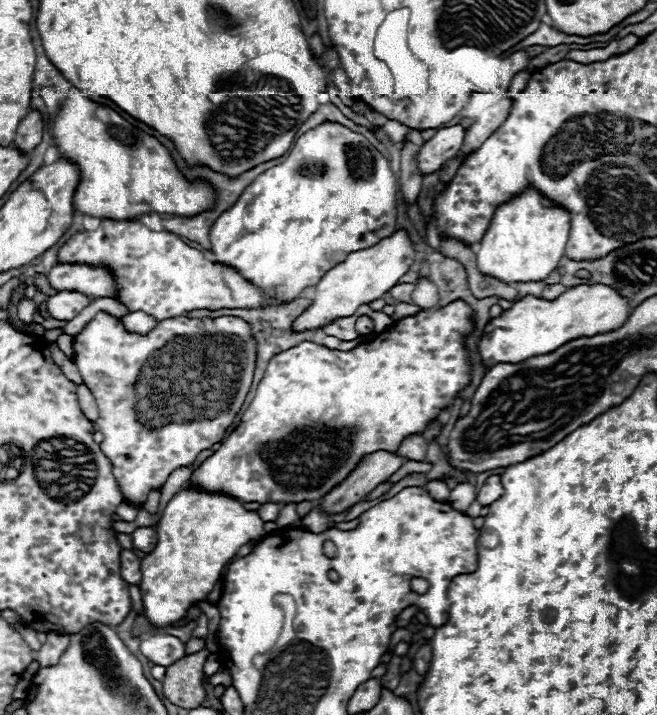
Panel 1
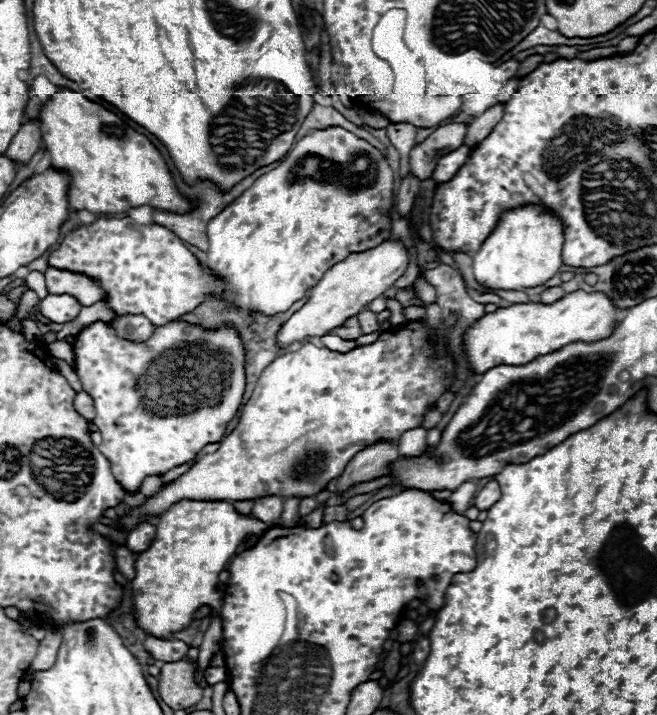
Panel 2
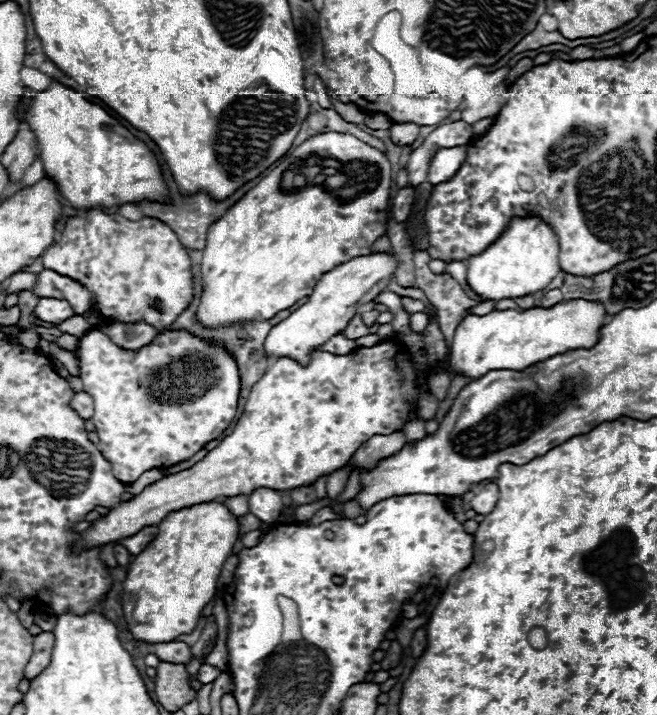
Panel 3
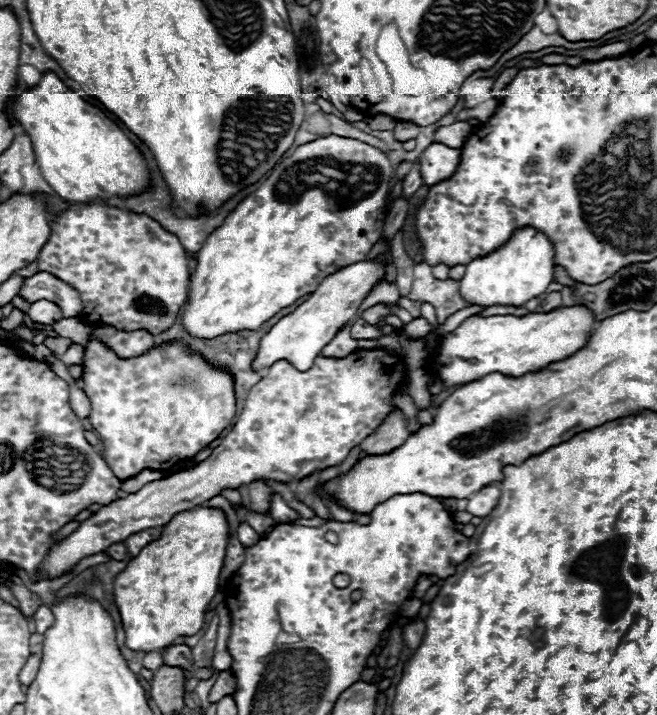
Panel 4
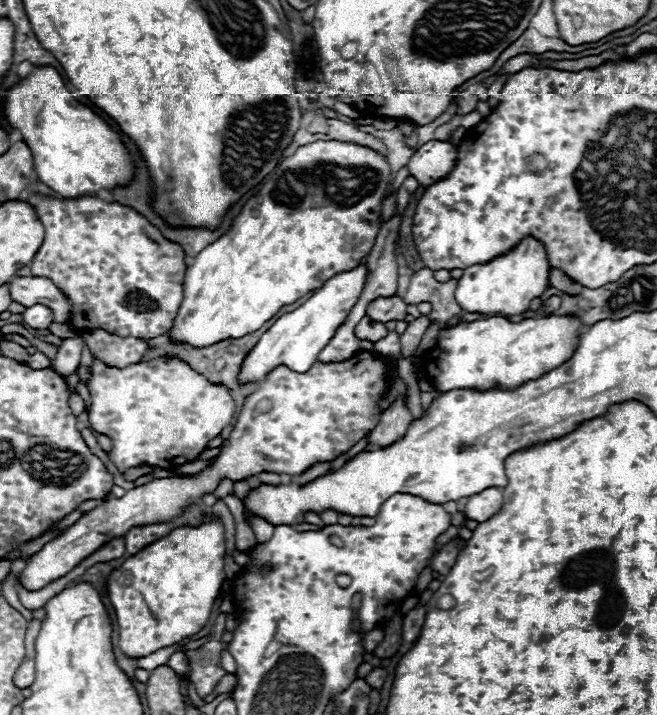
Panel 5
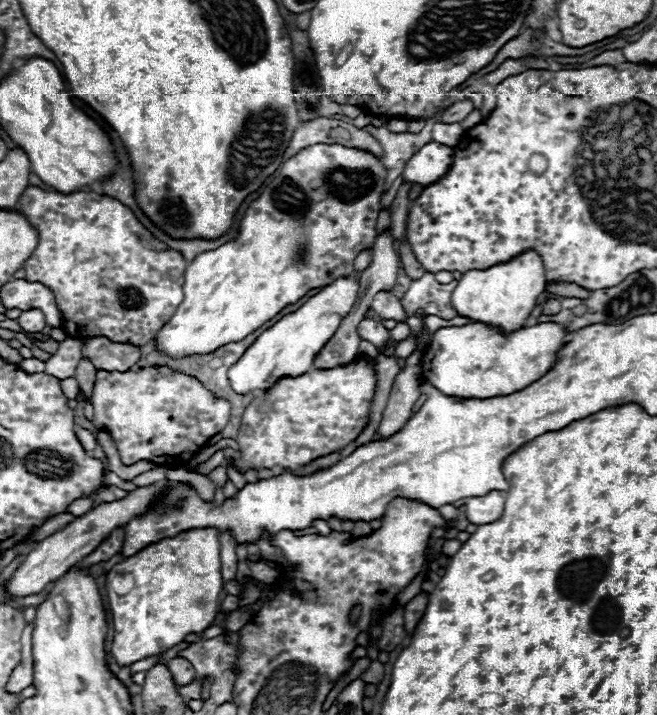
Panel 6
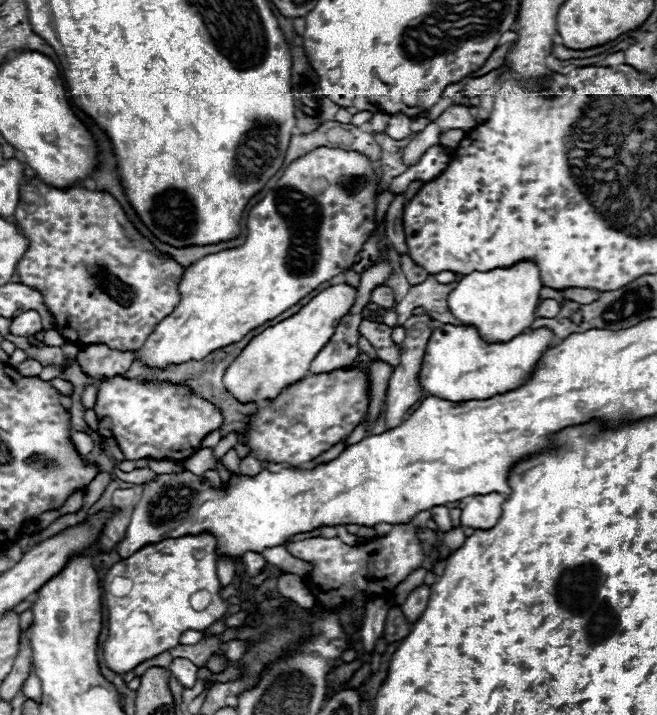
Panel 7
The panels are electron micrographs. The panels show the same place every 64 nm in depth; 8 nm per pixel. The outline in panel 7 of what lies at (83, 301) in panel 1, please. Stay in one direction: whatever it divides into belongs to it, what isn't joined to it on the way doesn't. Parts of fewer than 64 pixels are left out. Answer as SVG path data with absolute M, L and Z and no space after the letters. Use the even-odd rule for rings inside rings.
M26 310L20 316L12 318L10 334L14 336L32 336L42 330L42 318L36 310Z

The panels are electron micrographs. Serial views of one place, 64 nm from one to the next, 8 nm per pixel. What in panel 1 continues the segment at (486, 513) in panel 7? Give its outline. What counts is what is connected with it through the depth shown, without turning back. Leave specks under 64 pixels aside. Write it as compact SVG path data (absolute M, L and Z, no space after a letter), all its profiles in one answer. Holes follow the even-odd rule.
M490 476L484 486L480 488L476 500L480 506L490 506L492 502L496 502L500 496L502 496L502 484L500 484L500 476Z

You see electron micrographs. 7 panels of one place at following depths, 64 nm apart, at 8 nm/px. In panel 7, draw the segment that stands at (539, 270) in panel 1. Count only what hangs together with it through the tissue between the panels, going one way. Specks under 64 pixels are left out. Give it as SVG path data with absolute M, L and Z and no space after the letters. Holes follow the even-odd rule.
M518 262L510 268L496 268L488 272L466 274L448 296L448 306L462 326L478 330L480 338L488 344L508 342L528 330L536 320L534 310L542 290L540 272L534 262Z

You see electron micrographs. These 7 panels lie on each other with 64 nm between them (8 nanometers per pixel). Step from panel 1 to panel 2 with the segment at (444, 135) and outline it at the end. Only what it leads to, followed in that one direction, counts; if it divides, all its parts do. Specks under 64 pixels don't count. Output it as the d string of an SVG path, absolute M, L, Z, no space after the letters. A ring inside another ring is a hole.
M454 122L454 124L436 128L424 142L420 142L418 146L412 148L412 152L410 152L412 176L416 176L418 180L430 178L438 158L442 154L452 152L458 146L462 146L466 132L468 132L468 126L462 122Z

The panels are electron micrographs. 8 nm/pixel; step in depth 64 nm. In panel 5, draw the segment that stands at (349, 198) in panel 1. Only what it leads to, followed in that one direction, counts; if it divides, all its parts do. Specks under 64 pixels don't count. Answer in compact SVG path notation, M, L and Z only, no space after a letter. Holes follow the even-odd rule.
M324 140L300 146L290 158L276 166L262 190L244 204L228 234L206 246L206 250L194 258L194 264L188 266L184 300L168 330L170 340L190 344L192 348L206 348L228 338L242 338L258 330L282 306L320 288L332 276L354 270L360 258L374 246L380 230L380 206L390 182L392 172L386 158L370 148Z

